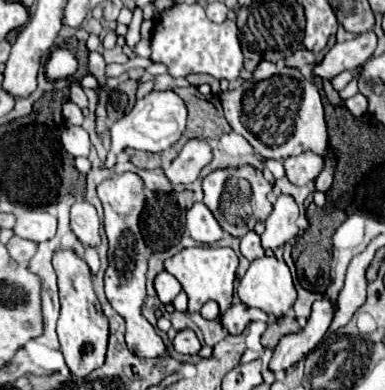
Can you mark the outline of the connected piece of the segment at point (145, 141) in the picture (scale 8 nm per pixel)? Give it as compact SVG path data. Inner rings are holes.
M149 91L143 99L135 103L135 107L125 117L121 117L111 125L111 151L103 167L111 167L115 163L111 161L115 153L127 147L151 151L151 153L169 149L183 135L185 121L187 121L187 107L185 107L185 101L175 91Z

